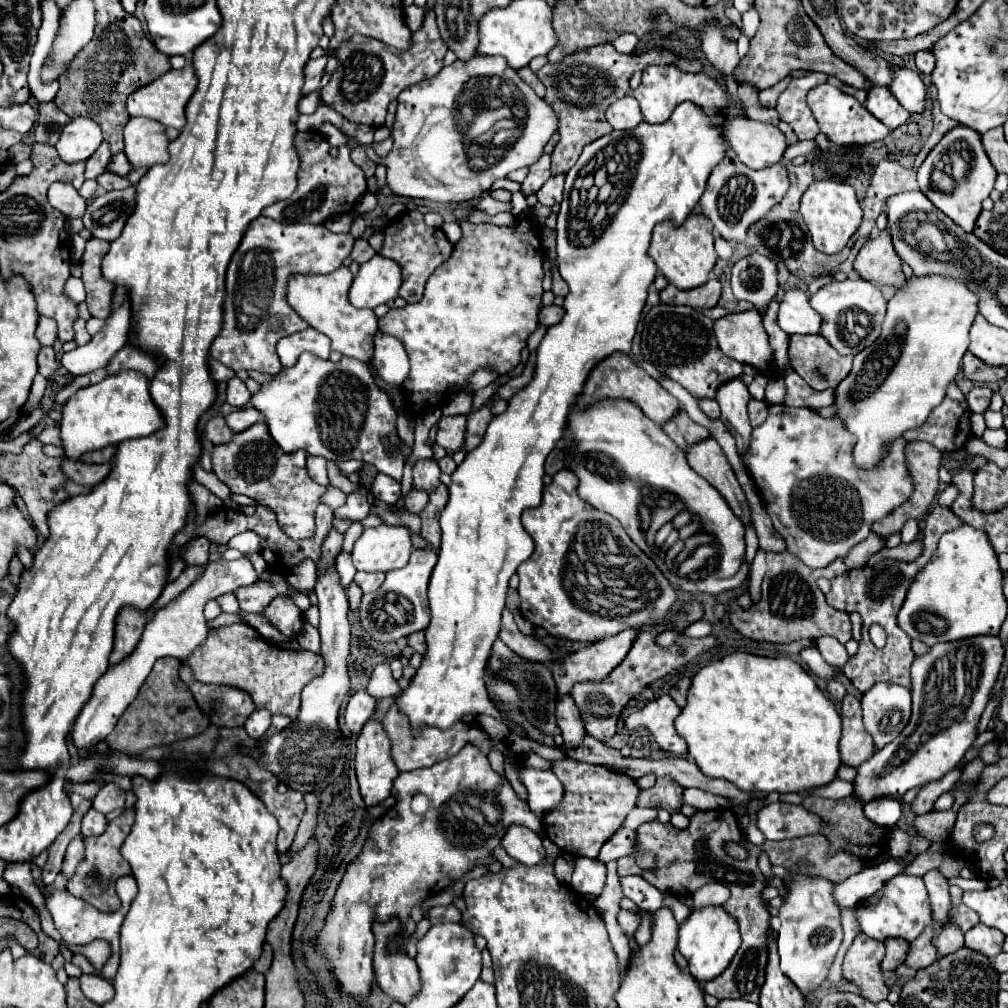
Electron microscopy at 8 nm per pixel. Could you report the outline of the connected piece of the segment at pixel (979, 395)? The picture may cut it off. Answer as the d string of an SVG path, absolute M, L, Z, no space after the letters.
M973 387L969 393L967 393L967 403L969 403L969 409L973 413L985 413L989 409L989 399L991 399L993 391L989 387Z

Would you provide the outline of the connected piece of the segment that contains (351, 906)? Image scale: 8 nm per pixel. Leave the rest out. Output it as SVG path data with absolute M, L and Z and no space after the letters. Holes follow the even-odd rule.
M465 745L455 757L445 759L433 767L399 773L399 777L393 783L393 795L397 799L395 807L371 827L363 853L347 867L333 901L333 911L327 917L327 925L319 941L319 949L331 959L331 971L341 983L341 991L357 999L365 999L369 995L373 981L373 921L387 921L395 915L399 919L407 919L411 905L417 899L423 899L431 893L449 887L451 883L461 879L477 859L487 857L501 843L499 839L505 835L505 829L509 825L517 823L529 827L535 833L543 833L537 815L529 809L525 801L521 801L515 795L511 785L491 769L487 757L473 745ZM413 793L423 793L429 797L429 809L425 815L417 815L411 811L409 803Z

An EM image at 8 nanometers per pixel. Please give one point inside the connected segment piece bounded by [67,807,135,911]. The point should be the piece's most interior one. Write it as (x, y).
(102, 865)

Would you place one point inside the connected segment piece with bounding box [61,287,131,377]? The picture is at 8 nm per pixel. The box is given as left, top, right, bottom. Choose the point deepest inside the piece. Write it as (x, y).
(106, 343)

